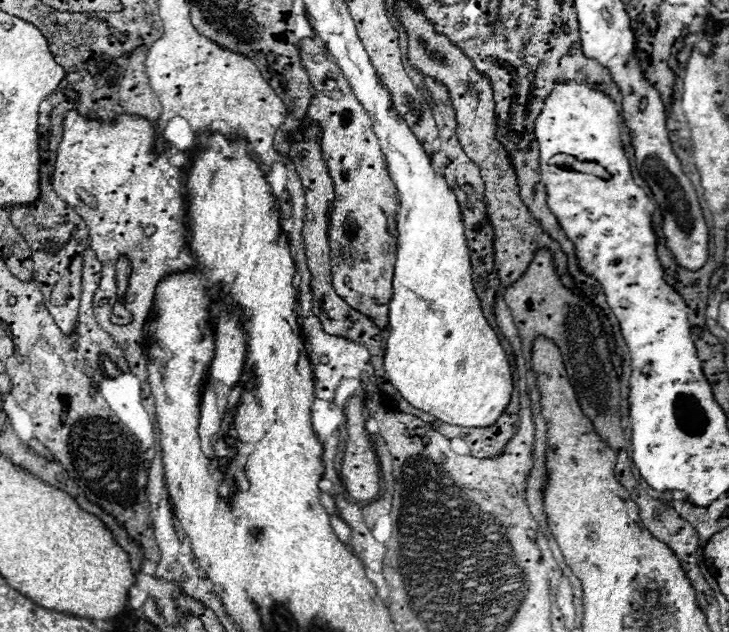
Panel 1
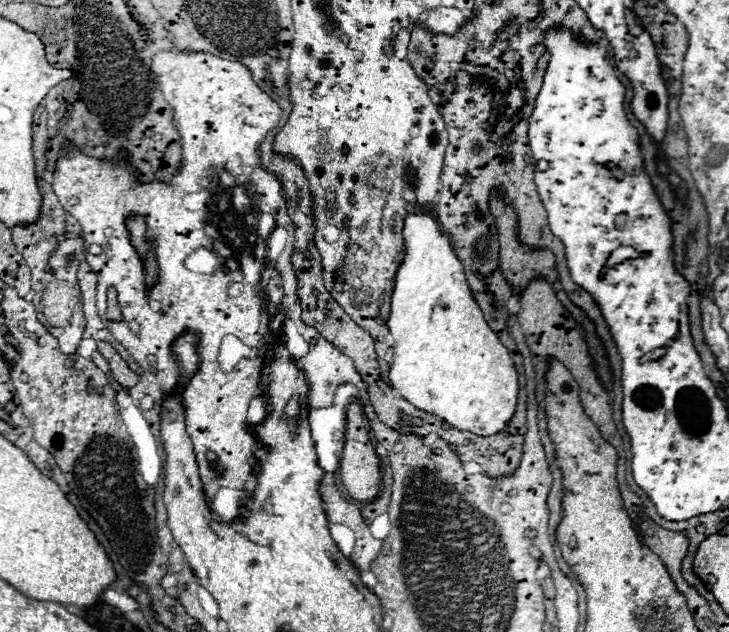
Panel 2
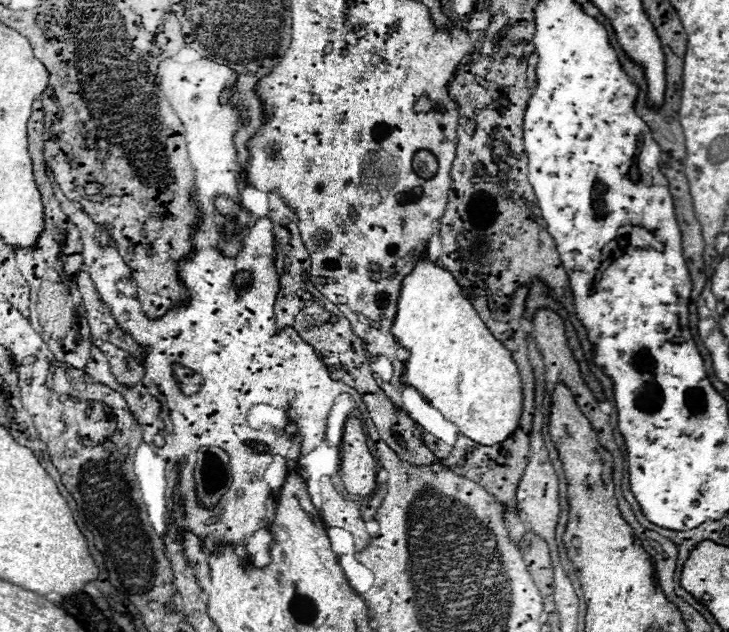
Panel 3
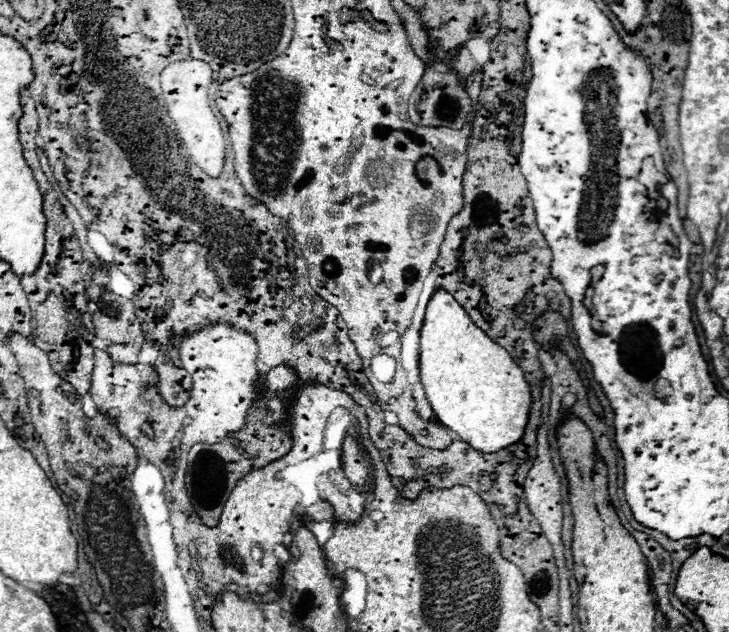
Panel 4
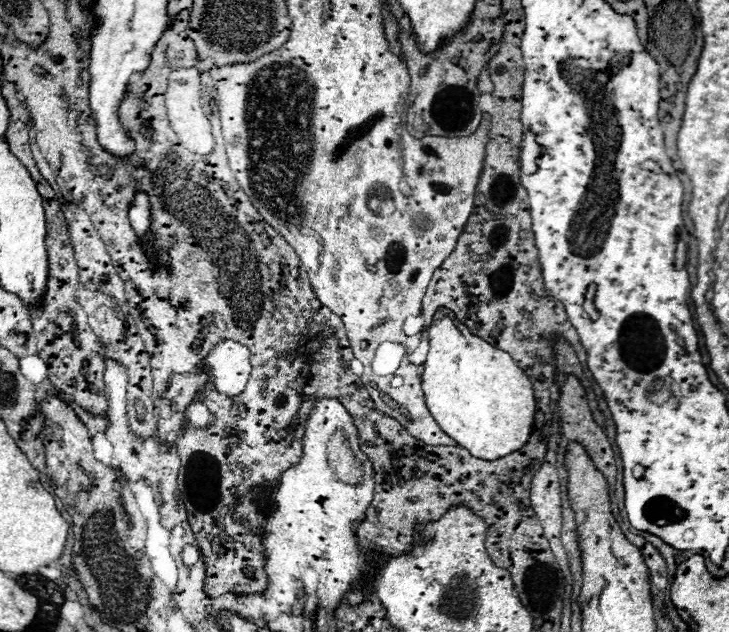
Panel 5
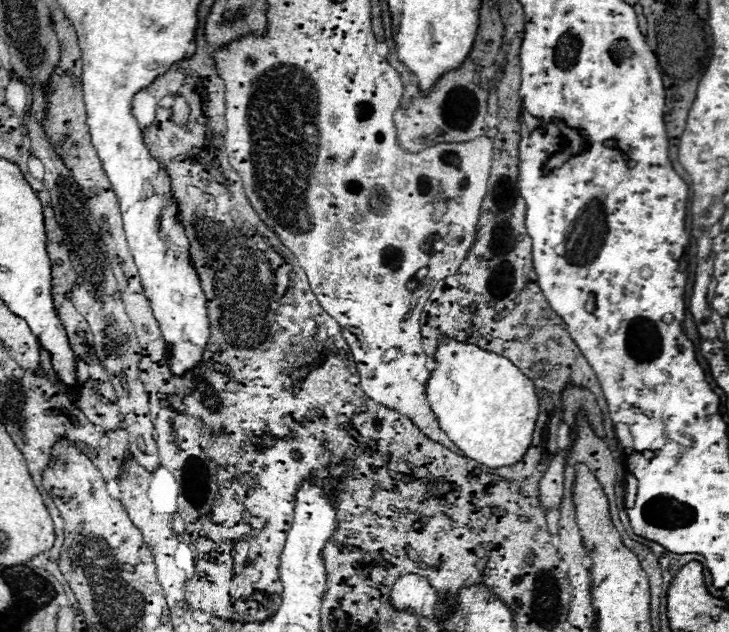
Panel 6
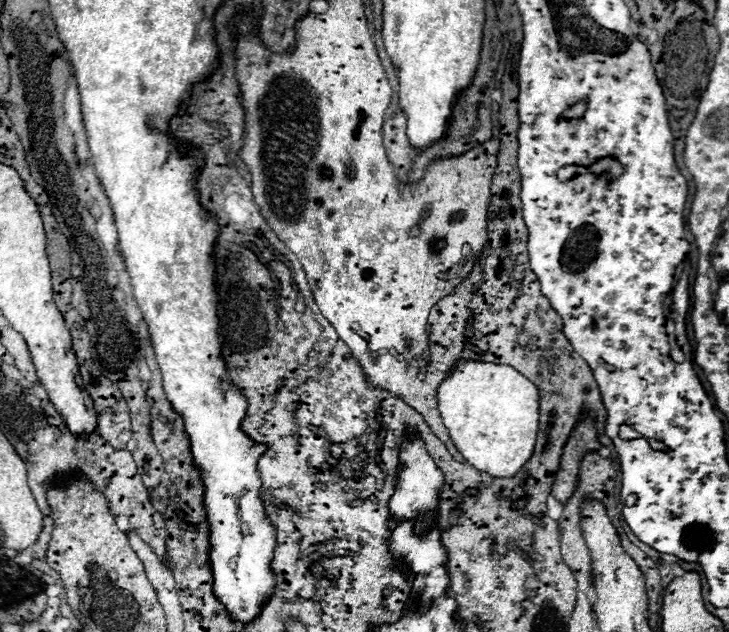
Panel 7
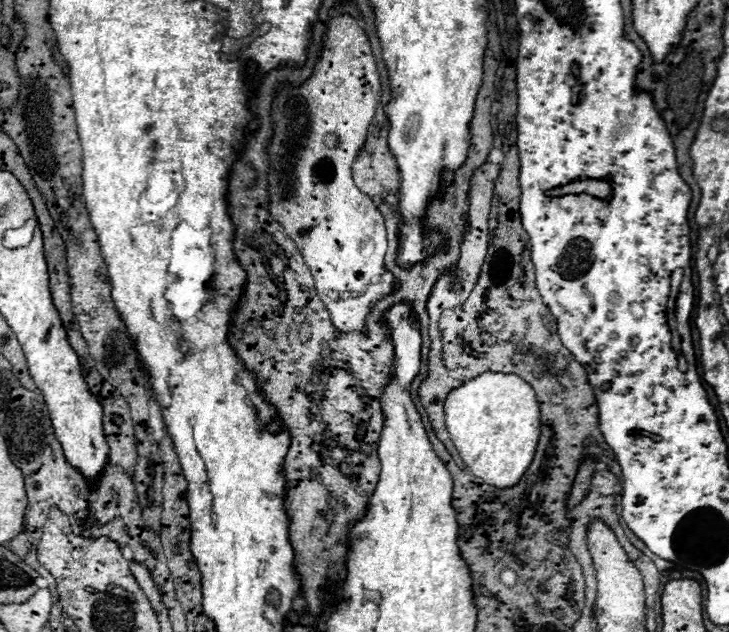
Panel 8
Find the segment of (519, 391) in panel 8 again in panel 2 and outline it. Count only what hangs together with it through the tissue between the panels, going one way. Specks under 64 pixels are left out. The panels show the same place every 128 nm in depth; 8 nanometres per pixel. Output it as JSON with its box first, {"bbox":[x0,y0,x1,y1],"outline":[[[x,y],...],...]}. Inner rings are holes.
{"bbox":[388,214,518,436],"outline":[[[410,214],[404,222],[406,258],[396,274],[392,310],[388,328],[394,338],[390,382],[394,390],[420,410],[434,414],[452,428],[476,436],[494,436],[502,432],[516,412],[518,372],[508,350],[486,324],[480,306],[466,284],[462,264],[450,248],[450,238],[440,232],[440,224],[430,214]]]}

